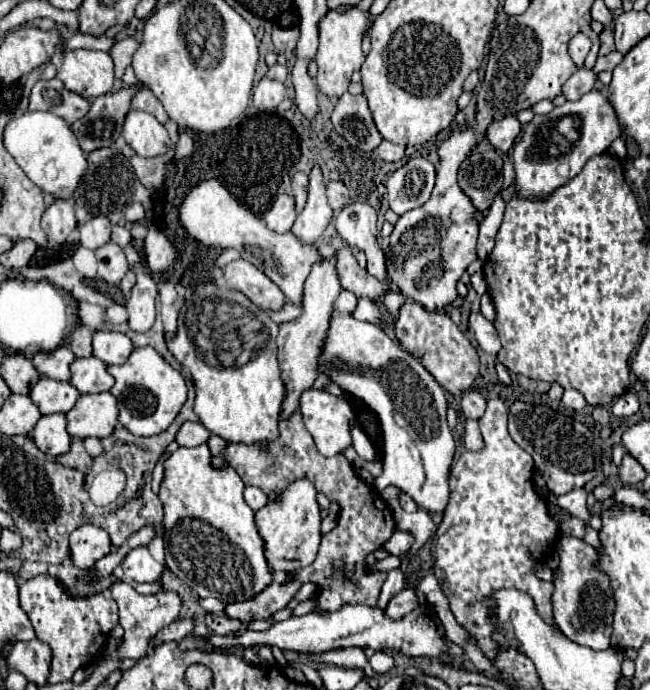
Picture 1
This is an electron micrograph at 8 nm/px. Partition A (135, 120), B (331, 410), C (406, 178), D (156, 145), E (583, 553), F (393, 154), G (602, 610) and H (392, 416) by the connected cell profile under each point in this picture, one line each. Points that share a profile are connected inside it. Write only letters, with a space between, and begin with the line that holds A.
A D
B
C
E G
F
H

